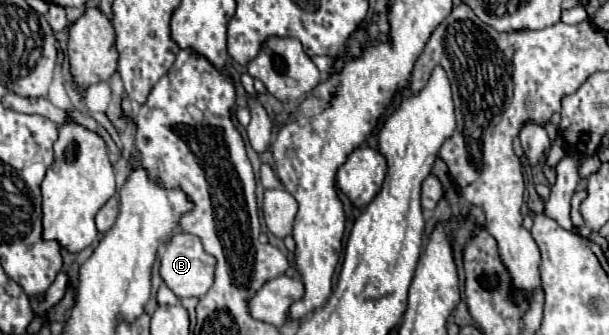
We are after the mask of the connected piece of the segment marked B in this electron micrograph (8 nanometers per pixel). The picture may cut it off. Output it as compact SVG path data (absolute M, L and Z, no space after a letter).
M173 234L168 241L159 248L160 278L166 282L166 286L178 296L178 298L192 298L192 296L204 296L212 286L212 270L214 270L214 258L204 254L204 248L196 236L190 234Z

